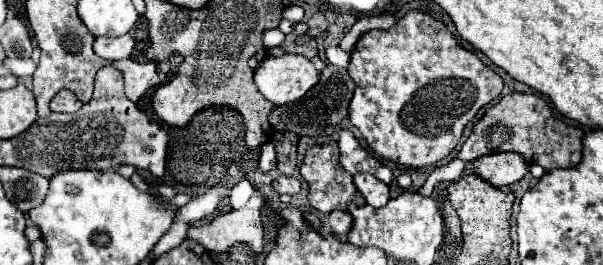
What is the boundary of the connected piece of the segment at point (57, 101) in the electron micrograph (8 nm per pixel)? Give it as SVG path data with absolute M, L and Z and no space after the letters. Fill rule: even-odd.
M60 90L50 104L52 112L78 112L82 108L82 102L76 98L72 90Z

